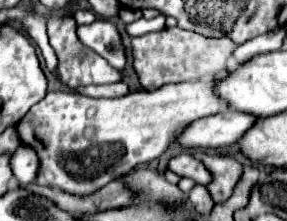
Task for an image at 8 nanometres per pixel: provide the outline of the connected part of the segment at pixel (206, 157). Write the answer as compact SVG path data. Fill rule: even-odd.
M196 152L192 156L198 158L210 170L212 180L206 184L206 190L210 192L214 204L226 202L226 198L230 198L234 186L238 184L238 178L242 178L242 164L232 156L224 154Z

